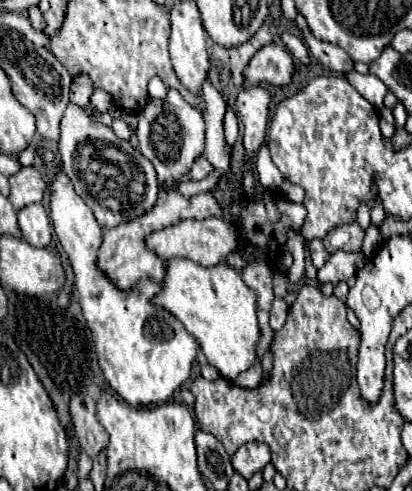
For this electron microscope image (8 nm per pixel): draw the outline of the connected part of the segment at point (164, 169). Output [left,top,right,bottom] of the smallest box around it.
[138,88,204,190]

